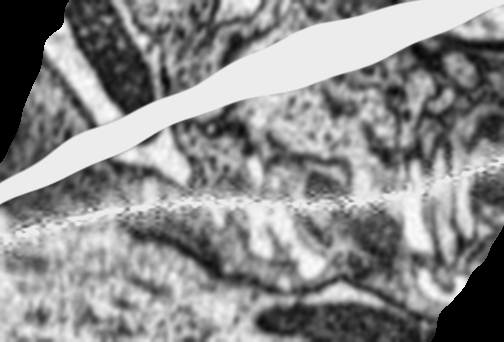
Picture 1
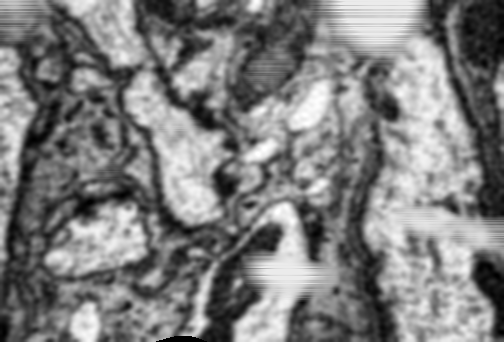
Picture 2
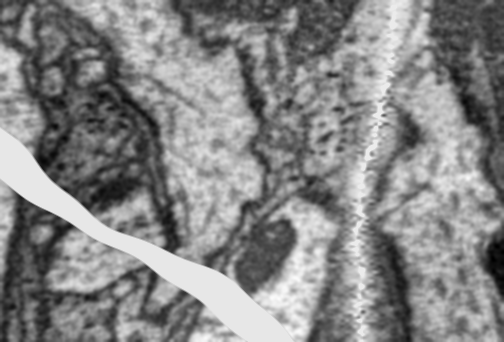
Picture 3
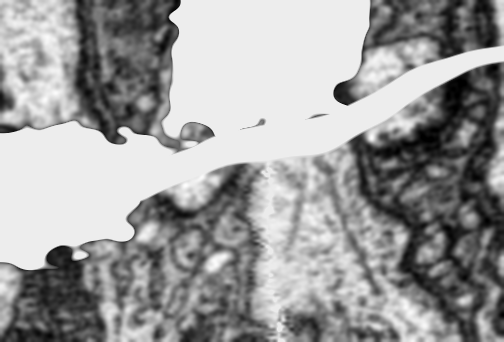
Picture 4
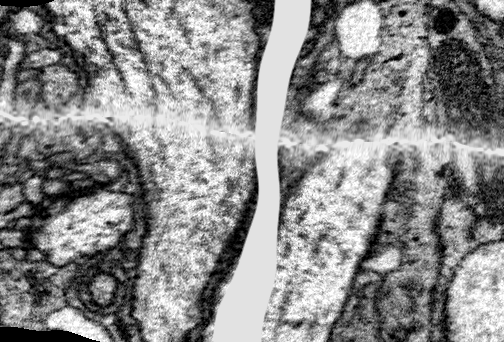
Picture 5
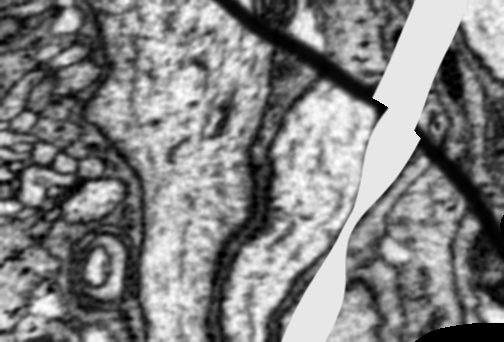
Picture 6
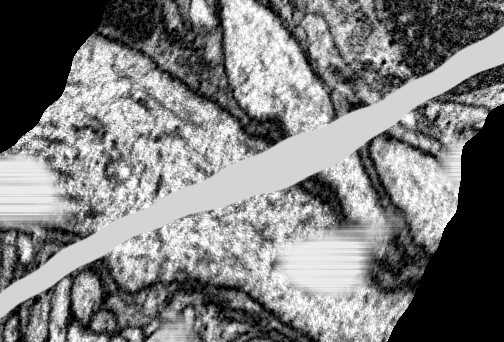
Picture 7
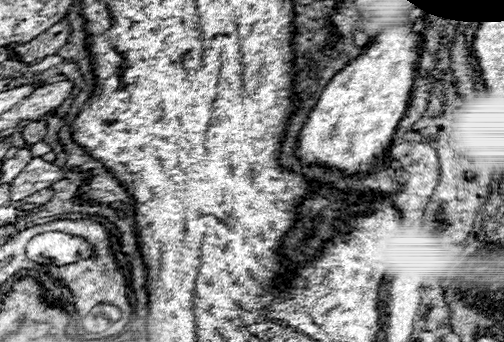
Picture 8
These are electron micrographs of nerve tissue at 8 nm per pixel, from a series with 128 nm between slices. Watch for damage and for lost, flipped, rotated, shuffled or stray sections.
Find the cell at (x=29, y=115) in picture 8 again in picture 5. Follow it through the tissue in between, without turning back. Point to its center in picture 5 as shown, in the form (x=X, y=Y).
(x=56, y=83)

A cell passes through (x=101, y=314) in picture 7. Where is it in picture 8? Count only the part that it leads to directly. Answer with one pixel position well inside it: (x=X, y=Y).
(x=35, y=132)

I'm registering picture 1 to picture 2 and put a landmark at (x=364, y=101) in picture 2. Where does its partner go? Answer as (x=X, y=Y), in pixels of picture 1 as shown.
(x=280, y=303)

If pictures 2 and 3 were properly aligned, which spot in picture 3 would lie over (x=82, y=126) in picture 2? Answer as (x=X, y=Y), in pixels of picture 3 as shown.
(x=91, y=119)

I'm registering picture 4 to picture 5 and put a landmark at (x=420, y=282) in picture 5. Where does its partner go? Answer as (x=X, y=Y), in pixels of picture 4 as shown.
(x=95, y=63)

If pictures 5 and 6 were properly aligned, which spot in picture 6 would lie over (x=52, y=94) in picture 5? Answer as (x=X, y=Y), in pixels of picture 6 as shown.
(x=71, y=85)

